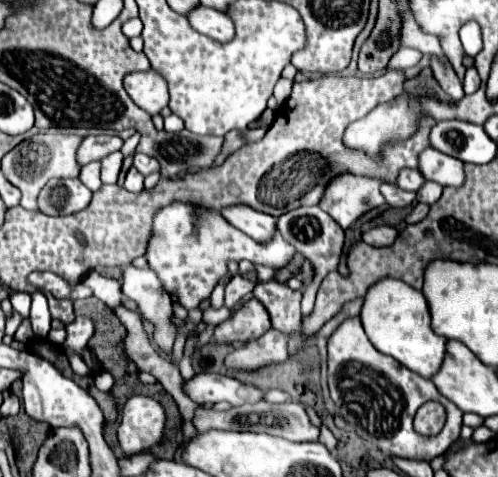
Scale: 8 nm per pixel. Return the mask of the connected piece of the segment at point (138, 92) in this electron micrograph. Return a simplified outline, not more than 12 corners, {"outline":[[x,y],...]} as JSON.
{"outline":[[150,69],[124,77],[132,101],[150,115],[168,107],[166,79]]}

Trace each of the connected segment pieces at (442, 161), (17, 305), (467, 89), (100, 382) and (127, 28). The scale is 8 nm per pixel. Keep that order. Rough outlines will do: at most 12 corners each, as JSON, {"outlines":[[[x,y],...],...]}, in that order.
{"outlines":[[[436,149],[420,153],[420,173],[442,187],[466,181],[464,163]],[[12,293],[12,307],[22,317],[30,315],[30,295]],[[474,67],[466,69],[464,93],[472,95],[480,87]],[[102,370],[94,377],[98,389],[107,392],[113,387],[114,378]],[[140,17],[128,19],[122,33],[132,39],[142,33]]]}

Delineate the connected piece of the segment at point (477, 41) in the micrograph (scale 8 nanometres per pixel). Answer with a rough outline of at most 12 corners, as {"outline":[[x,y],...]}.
{"outline":[[478,23],[460,29],[460,41],[470,57],[482,51]]}

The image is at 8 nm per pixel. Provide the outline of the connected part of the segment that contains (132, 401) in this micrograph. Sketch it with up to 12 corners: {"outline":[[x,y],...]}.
{"outline":[[132,395],[118,427],[124,457],[156,447],[164,407]]}

